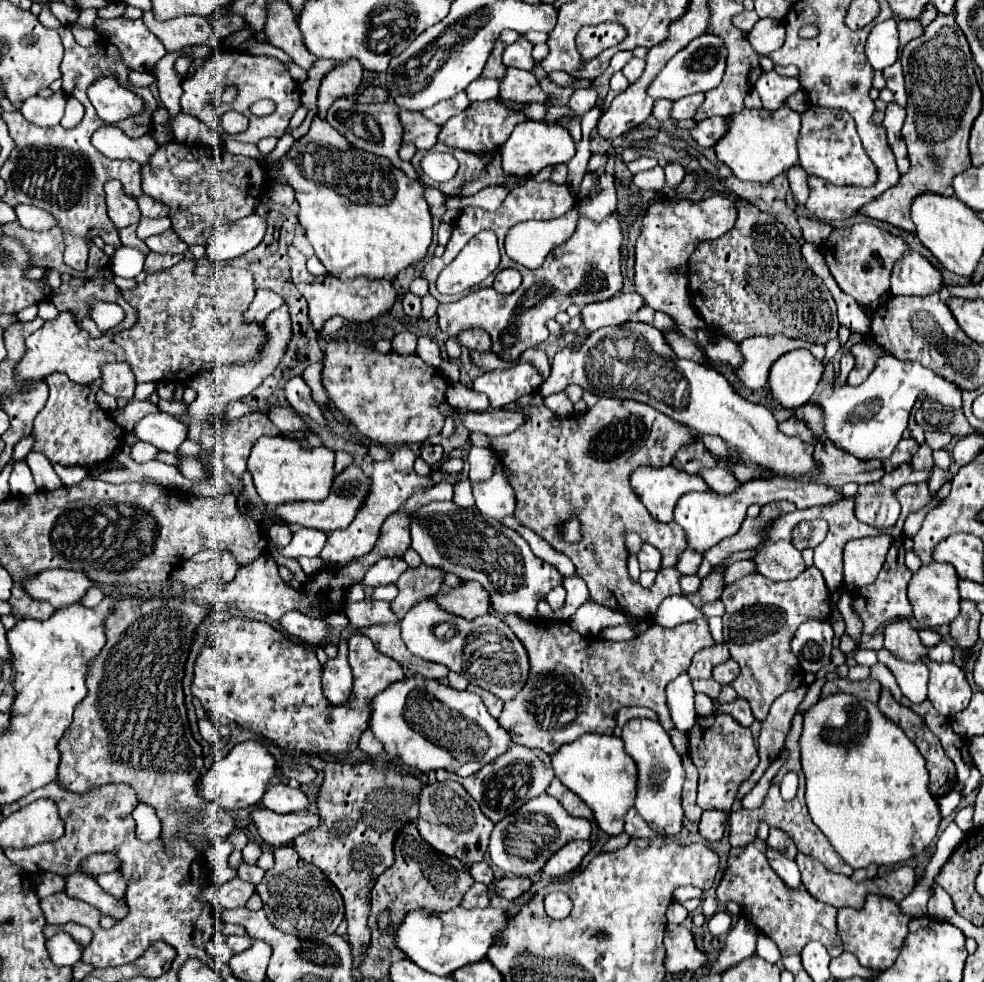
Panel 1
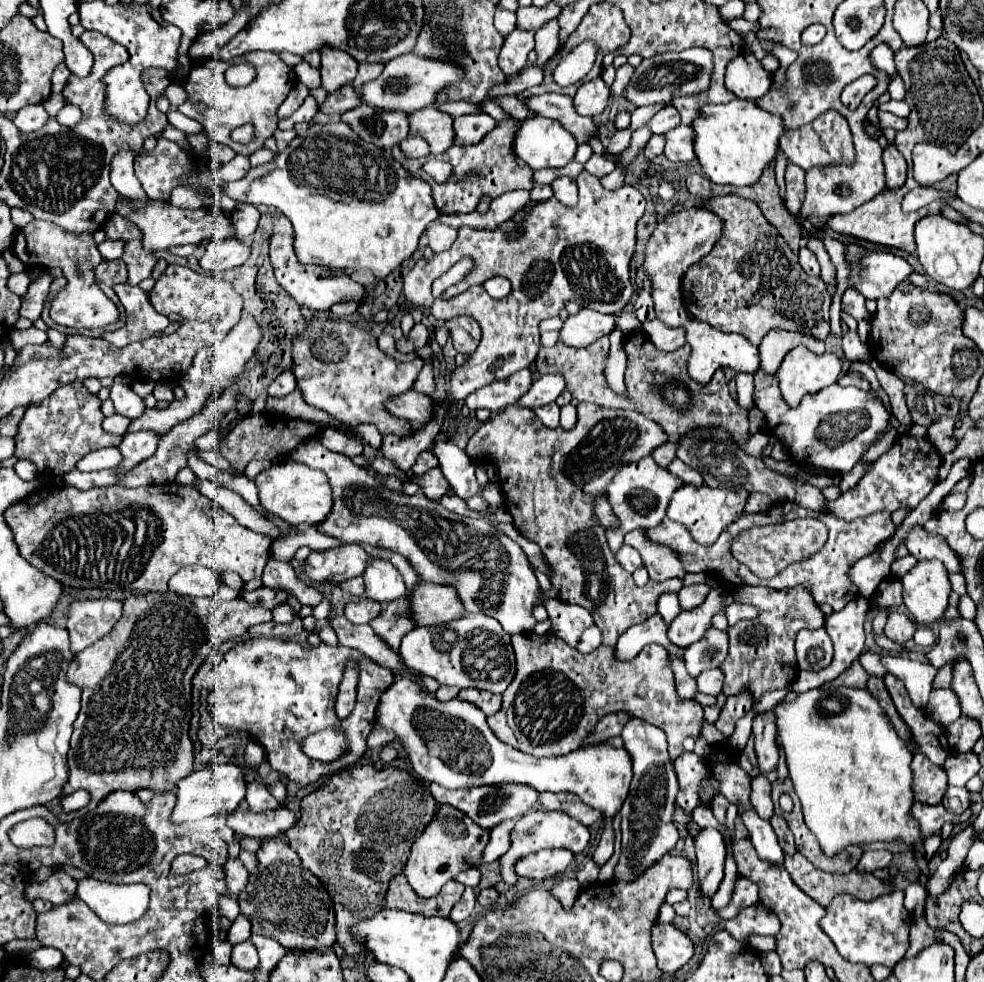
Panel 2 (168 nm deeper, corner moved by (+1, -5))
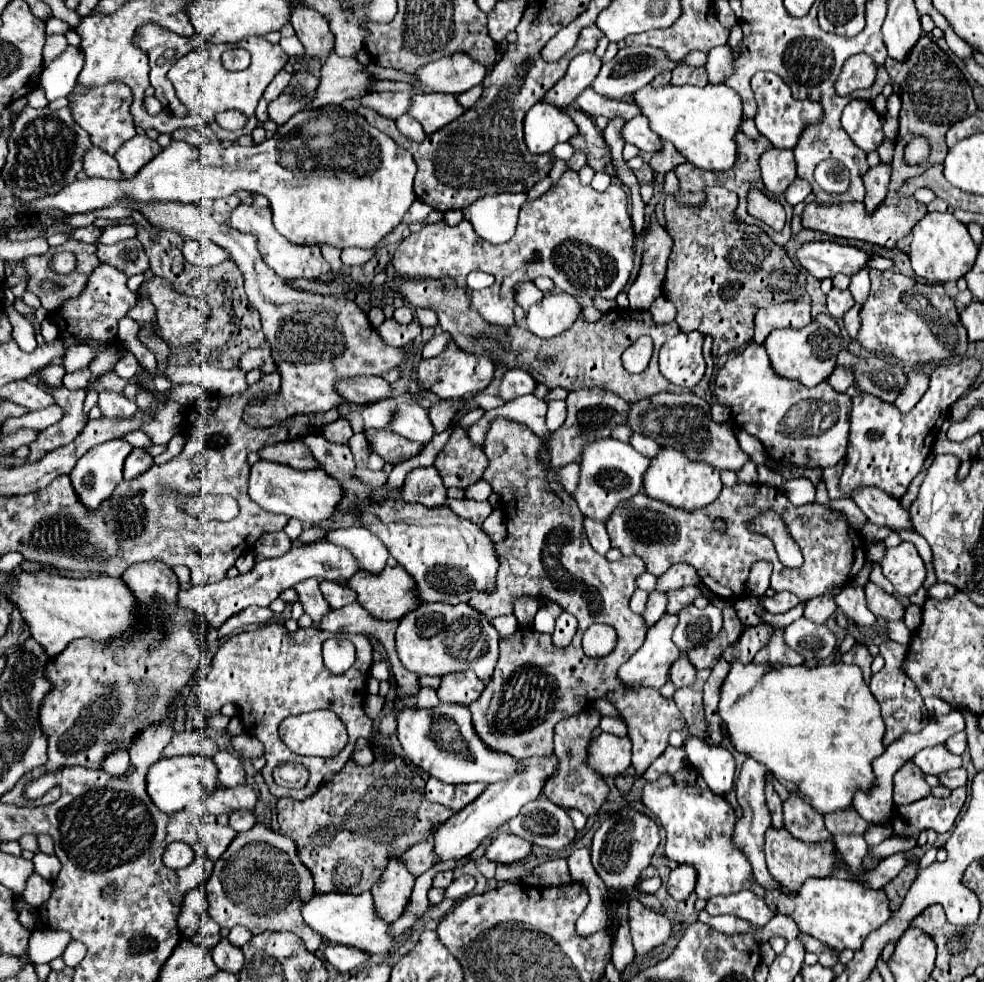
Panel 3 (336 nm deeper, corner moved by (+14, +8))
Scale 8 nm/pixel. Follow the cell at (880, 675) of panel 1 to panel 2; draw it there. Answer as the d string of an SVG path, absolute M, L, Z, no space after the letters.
M887 674L885 678L885 686L893 698L893 704L901 716L901 720L907 724L913 742L919 746L919 750L937 766L943 766L947 754L949 754L949 746L945 742L945 730L941 726L937 726L927 714L925 710L919 710L913 706L903 682L899 678L893 678L893 674Z

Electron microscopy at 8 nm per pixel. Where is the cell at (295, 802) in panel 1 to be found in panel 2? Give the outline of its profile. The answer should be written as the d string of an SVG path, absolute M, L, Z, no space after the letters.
M249 778L247 780L247 796L245 796L249 808L253 812L265 812L279 808L279 802L269 794L267 786L259 778Z

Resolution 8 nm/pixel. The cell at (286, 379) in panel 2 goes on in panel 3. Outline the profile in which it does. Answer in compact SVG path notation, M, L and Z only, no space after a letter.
M268 347L250 349L248 353L244 353L240 359L240 367L244 371L250 371L250 369L260 369L262 373L274 373L276 371L276 363L274 363Z

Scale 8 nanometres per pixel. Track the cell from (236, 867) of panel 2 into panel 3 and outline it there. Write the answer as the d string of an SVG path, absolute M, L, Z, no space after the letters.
M214 823L214 825L202 825L200 833L202 833L202 839L204 839L204 843L206 843L208 859L212 859L212 861L220 859L222 853L224 853L224 851L228 849L228 845L232 843L232 839L236 837L236 831L234 831L230 825L222 827L222 825L218 825L218 823Z

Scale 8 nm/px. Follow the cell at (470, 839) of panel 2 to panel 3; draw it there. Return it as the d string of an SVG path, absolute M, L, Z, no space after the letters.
M400 855L390 857L386 871L372 887L372 897L376 901L376 907L380 909L380 917L384 917L386 921L396 921L408 905L414 883L416 877L408 871L404 859Z

